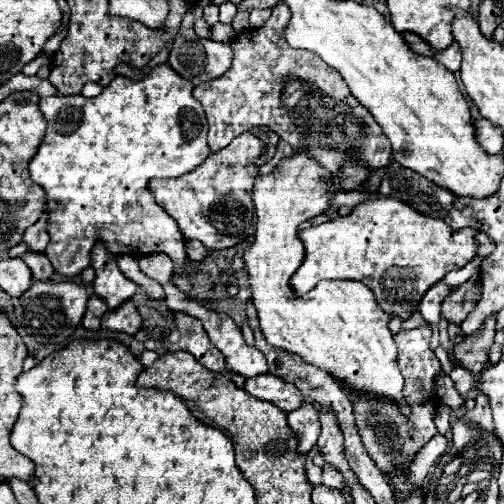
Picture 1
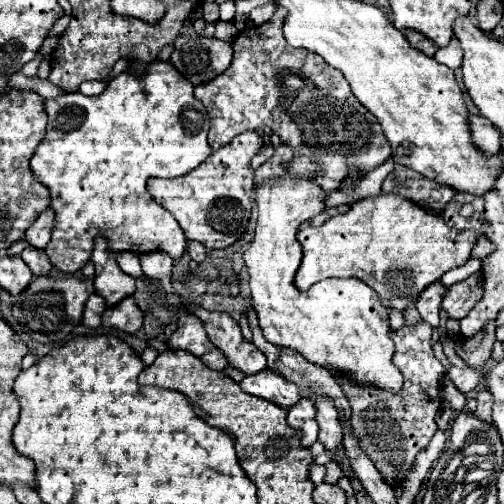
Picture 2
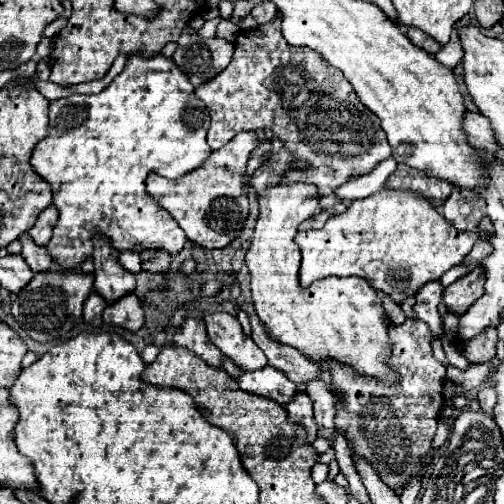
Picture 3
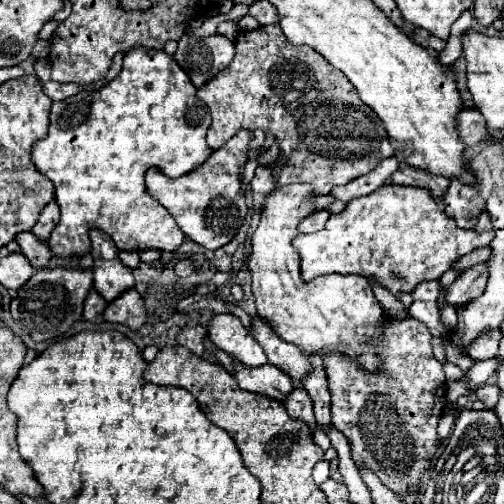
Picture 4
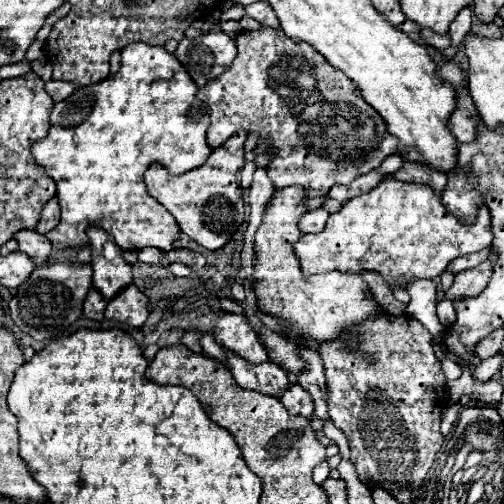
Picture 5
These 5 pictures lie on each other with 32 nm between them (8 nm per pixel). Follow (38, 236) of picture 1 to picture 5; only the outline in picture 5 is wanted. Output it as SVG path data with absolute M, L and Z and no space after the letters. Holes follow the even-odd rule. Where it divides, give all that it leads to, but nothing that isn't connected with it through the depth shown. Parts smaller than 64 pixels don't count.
M52 198L46 206L44 206L44 210L42 210L42 216L40 216L40 222L36 224L36 232L38 234L46 234L46 232L50 232L56 224L58 224L58 220L60 220L60 208L58 208L58 200L56 198Z

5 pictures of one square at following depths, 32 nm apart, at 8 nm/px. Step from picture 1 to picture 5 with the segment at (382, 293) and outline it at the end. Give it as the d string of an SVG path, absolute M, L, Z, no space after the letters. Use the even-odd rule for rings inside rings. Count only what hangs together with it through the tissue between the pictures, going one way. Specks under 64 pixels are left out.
M388 176L382 184L378 184L372 192L356 196L348 200L342 210L330 214L326 228L318 234L302 234L300 240L294 244L296 254L302 264L304 276L314 276L314 274L324 274L324 272L378 272L384 282L390 288L408 288L410 282L420 280L420 278L436 278L440 276L448 264L464 254L478 252L488 248L492 242L492 230L490 230L490 214L486 206L480 206L478 220L472 226L462 226L458 220L444 212L444 206L440 204L440 198L434 194L430 186L424 184L406 184L398 182L392 176Z

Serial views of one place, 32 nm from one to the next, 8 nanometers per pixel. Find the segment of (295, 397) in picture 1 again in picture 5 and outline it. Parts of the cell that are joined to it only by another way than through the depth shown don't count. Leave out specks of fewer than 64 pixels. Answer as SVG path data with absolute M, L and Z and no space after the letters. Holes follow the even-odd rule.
M226 350L226 356L228 356L230 372L232 372L234 380L238 382L238 386L242 386L242 388L280 398L280 392L284 392L284 388L288 388L288 384L290 384L288 374L278 364L264 362L264 364L254 366L228 350Z

